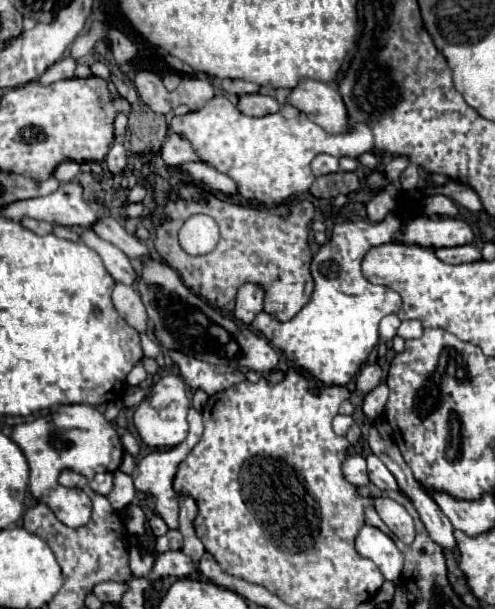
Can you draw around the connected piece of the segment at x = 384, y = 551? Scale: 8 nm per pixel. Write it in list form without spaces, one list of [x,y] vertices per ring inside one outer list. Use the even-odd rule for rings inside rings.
[[[363,526],[361,532],[357,534],[355,548],[361,556],[373,560],[379,570],[383,572],[385,580],[391,580],[397,584],[401,580],[401,570],[403,570],[403,556],[395,542],[383,534],[375,526]]]

